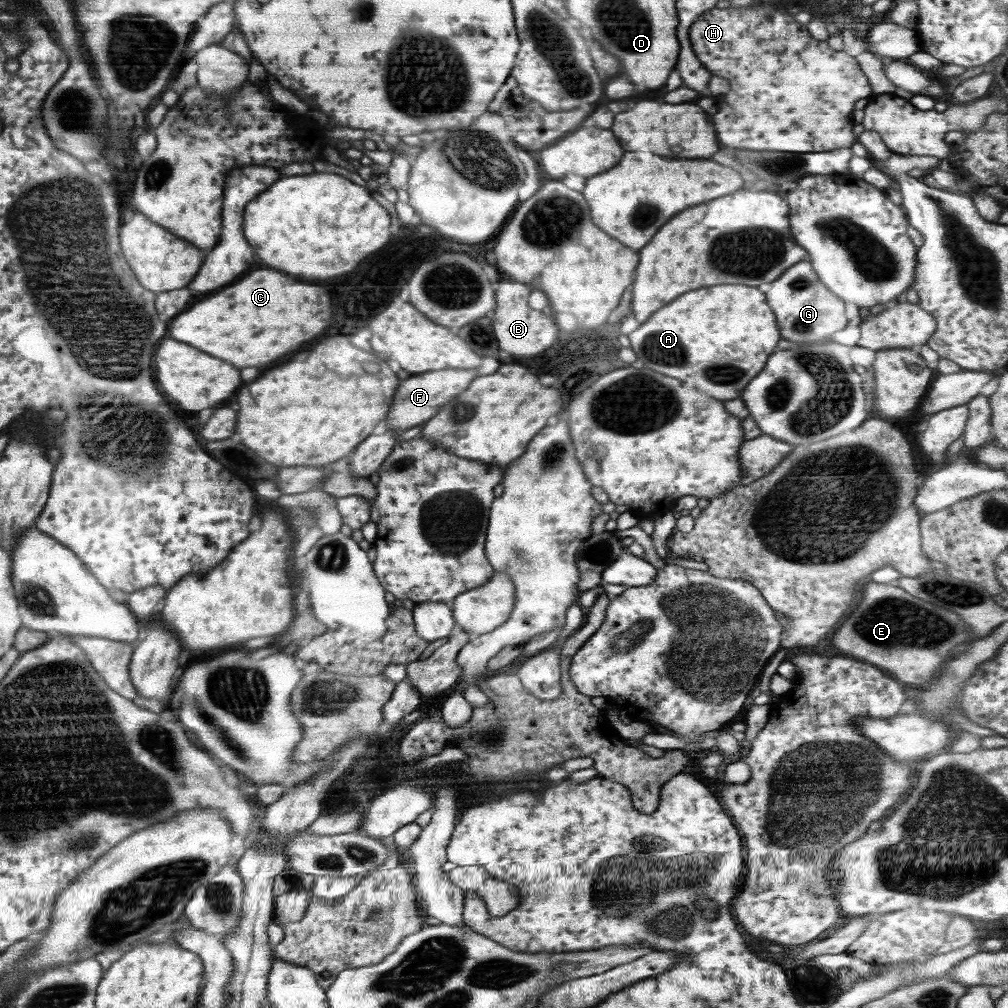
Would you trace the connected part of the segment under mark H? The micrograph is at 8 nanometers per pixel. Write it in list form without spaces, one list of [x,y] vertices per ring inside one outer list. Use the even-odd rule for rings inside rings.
[[[767,2],[755,4],[751,7],[728,7],[719,9],[714,7],[700,14],[698,18],[690,25],[689,30],[690,44],[692,50],[696,54],[696,58],[712,74],[726,78],[730,82],[730,92],[726,92],[726,96],[720,96],[720,108],[714,114],[714,126],[716,126],[716,134],[720,144],[728,146],[728,148],[746,148],[746,150],[780,150],[780,152],[816,152],[816,150],[836,150],[836,148],[844,148],[844,146],[852,146],[856,142],[856,135],[852,131],[855,125],[854,112],[856,102],[862,98],[867,99],[872,94],[872,88],[868,79],[863,74],[861,67],[856,61],[856,57],[852,57],[845,51],[836,51],[832,49],[827,41],[818,41],[811,37],[807,25],[796,22],[795,16],[775,8]]]

